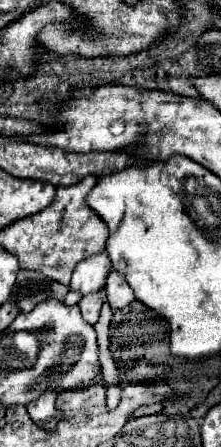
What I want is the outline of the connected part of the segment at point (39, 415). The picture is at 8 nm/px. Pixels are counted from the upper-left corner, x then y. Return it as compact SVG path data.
M51 387L37 401L29 403L29 407L27 407L27 413L31 415L33 421L45 421L45 429L53 429L57 425L59 415L55 411L55 399L57 399L59 391L61 391L59 387Z

